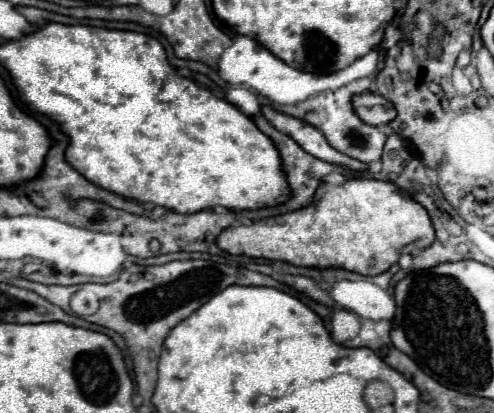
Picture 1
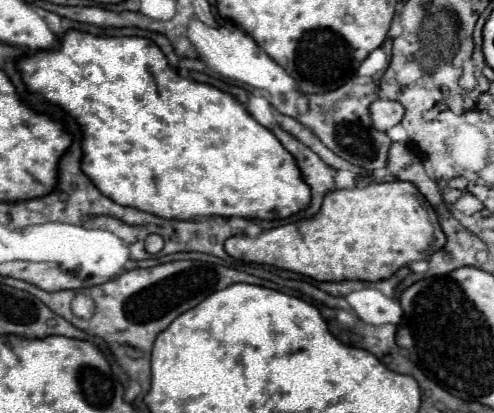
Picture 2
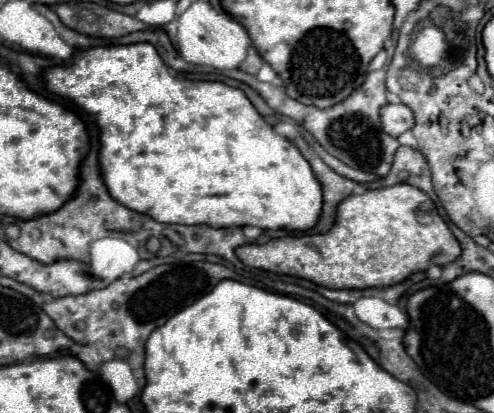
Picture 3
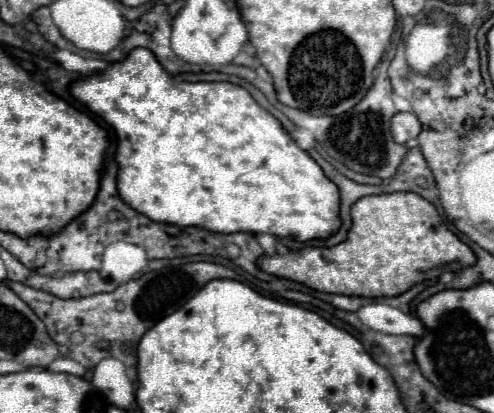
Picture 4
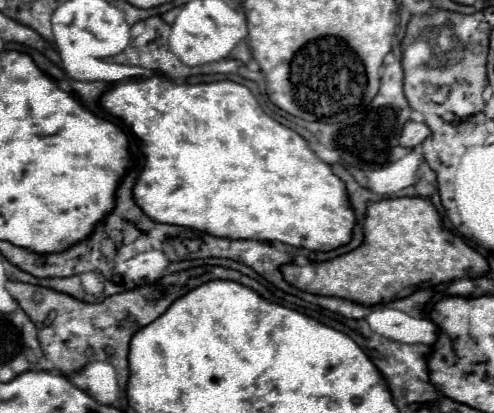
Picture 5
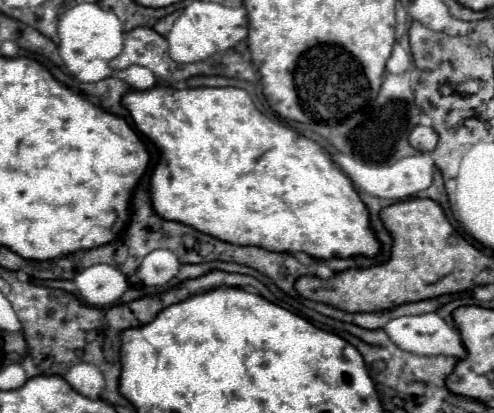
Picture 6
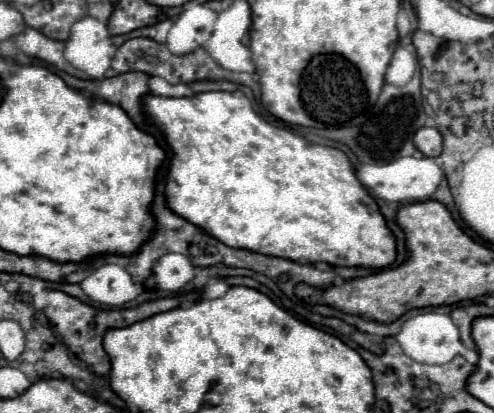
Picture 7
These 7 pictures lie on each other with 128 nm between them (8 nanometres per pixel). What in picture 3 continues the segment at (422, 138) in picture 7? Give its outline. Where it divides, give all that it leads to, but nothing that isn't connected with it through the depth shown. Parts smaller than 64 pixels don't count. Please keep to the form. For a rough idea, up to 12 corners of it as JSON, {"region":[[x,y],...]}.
{"region":[[404,104],[380,110],[384,132],[394,138],[414,126]]}

